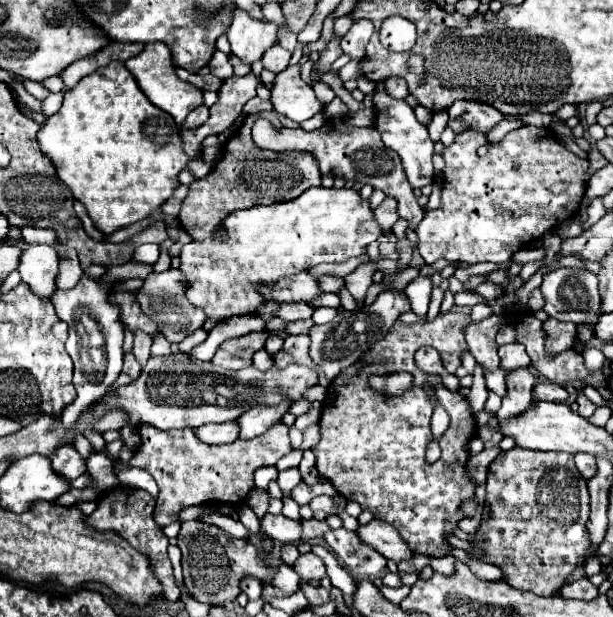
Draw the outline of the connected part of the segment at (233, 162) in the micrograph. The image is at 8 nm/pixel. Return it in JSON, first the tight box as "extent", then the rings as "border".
{"extent":[179,110,321,240],"border":[[[274,110],[263,111],[259,115],[248,115],[245,126],[237,130],[223,146],[223,154],[217,166],[211,170],[211,174],[189,186],[189,194],[185,196],[179,212],[179,222],[193,240],[205,240],[213,238],[215,234],[221,234],[223,220],[239,208],[287,202],[301,196],[307,188],[321,184],[321,170],[313,154],[295,152],[295,150],[273,152],[273,150],[261,150],[253,144],[251,128],[253,122],[260,117],[269,120],[275,129],[282,128]]]}

